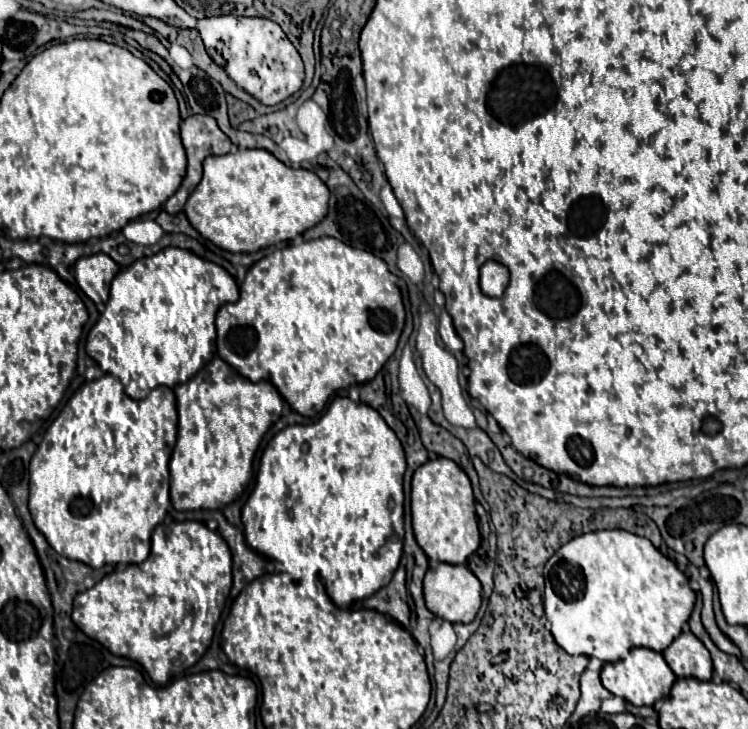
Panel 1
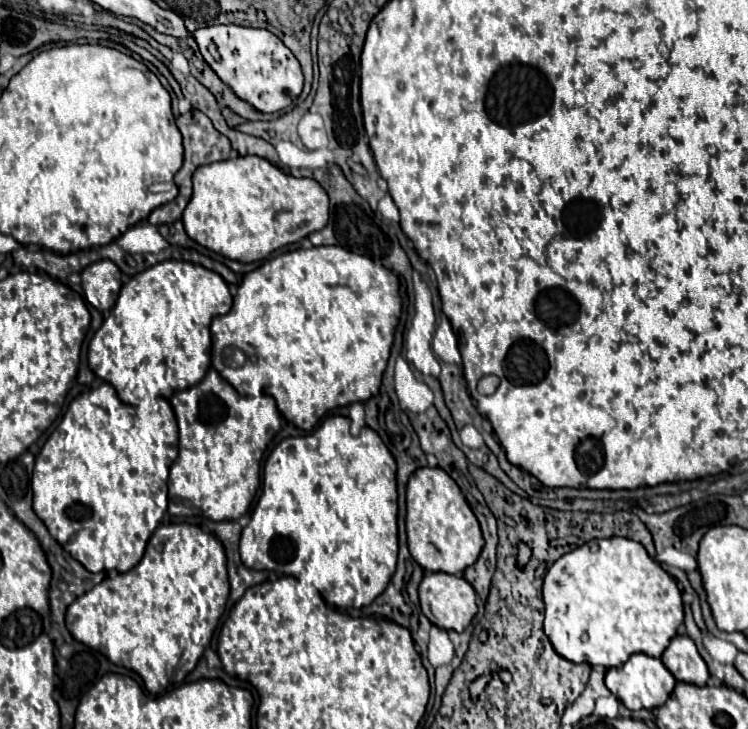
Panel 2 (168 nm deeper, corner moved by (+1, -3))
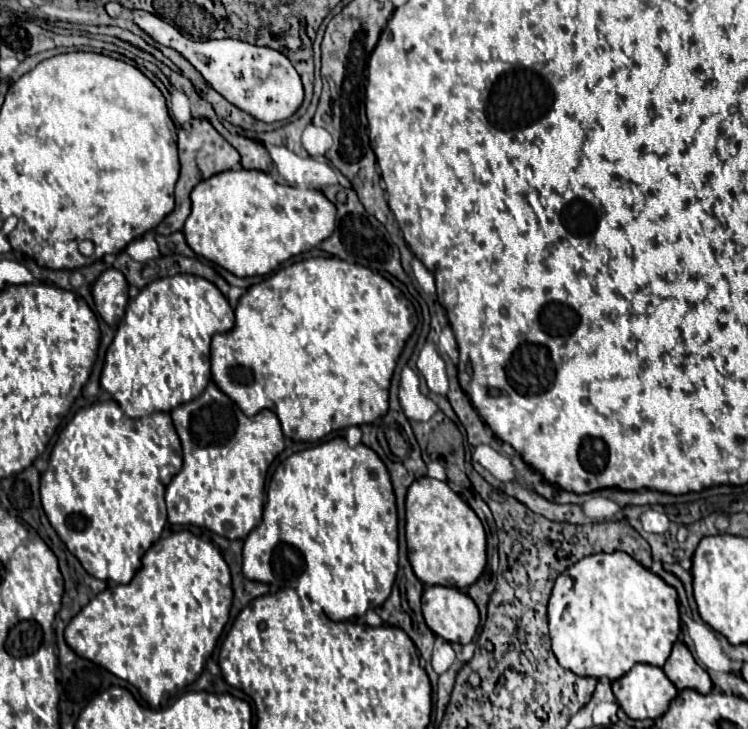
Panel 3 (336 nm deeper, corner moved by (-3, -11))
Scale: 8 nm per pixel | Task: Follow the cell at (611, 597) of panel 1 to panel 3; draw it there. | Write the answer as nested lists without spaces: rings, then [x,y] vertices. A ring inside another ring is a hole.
[[[623,551],[597,553],[583,557],[575,565],[567,567],[555,581],[549,599],[549,635],[551,649],[561,667],[581,677],[609,677],[611,681],[623,677],[637,663],[649,663],[663,667],[673,643],[681,631],[679,599],[677,591],[667,585],[651,569],[643,567],[631,555]]]

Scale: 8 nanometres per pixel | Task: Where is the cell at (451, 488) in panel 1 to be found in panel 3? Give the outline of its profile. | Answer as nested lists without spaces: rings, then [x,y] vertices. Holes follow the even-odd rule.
[[[417,479],[407,493],[407,549],[415,575],[425,585],[467,589],[485,569],[485,529],[473,509],[445,481]]]

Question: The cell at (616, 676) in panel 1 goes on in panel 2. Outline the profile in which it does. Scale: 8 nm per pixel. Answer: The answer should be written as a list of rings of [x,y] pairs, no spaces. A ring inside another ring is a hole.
[[[635,653],[629,657],[627,663],[623,663],[621,667],[609,669],[605,675],[605,685],[607,689],[621,699],[621,703],[631,709],[631,711],[639,711],[639,709],[655,709],[661,707],[669,693],[675,687],[675,677],[669,673],[669,669],[661,663],[661,659],[649,657],[645,653]]]

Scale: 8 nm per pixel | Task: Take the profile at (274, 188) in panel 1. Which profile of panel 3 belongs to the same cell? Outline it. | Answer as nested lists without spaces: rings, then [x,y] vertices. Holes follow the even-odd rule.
[[[255,169],[223,171],[223,173],[219,173],[219,175],[213,175],[211,179],[201,181],[201,183],[193,189],[193,193],[191,193],[193,207],[191,207],[191,215],[187,217],[187,221],[185,221],[185,229],[183,229],[189,247],[191,247],[197,255],[205,257],[205,259],[211,261],[211,263],[217,263],[217,265],[225,267],[227,271],[231,271],[231,273],[237,275],[237,277],[267,275],[267,273],[271,273],[277,265],[281,265],[283,261],[287,261],[289,257],[299,255],[299,253],[305,253],[305,251],[309,251],[309,249],[317,247],[317,245],[319,245],[323,239],[327,239],[327,237],[331,235],[331,231],[335,229],[335,205],[333,205],[333,203],[331,203],[331,201],[329,201],[319,189],[309,189],[309,191],[249,191],[251,185],[265,185],[265,181],[261,181],[261,177],[257,177],[257,173],[263,173],[263,171],[255,171]]]

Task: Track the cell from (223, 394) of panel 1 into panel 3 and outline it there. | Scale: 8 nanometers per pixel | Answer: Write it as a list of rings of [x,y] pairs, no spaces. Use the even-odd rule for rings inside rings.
[[[211,381],[197,399],[173,409],[171,417],[183,445],[183,467],[181,473],[173,477],[165,493],[169,521],[177,525],[207,527],[227,539],[245,539],[249,531],[259,525],[263,513],[267,469],[285,447],[277,415],[263,409],[253,417],[245,417],[245,413]]]

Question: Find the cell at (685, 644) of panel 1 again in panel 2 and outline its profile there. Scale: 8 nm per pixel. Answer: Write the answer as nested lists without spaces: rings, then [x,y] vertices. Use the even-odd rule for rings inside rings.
[[[677,635],[671,639],[671,645],[661,655],[661,661],[677,681],[705,685],[709,679],[707,665],[687,635]]]

